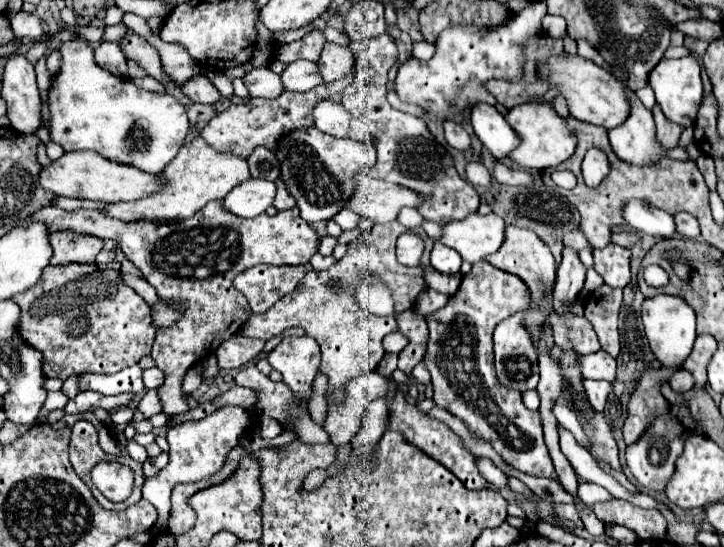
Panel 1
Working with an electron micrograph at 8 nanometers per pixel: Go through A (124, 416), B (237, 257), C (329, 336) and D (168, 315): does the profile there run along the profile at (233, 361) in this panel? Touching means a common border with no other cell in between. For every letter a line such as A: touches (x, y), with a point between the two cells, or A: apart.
A: apart
B: touches (224, 341)
C: touches (251, 337)
D: apart

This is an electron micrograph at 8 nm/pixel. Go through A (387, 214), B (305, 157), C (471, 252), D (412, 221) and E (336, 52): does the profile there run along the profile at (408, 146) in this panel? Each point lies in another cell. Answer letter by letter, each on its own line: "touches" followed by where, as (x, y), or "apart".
A: touches (400, 185)
B: touches (376, 154)
C: touches (459, 219)
D: touches (421, 214)
E: touches (354, 56)

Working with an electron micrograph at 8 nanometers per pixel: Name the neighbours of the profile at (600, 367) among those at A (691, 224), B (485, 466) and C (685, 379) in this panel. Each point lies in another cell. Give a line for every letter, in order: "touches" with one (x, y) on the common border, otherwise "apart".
A: apart
B: apart
C: apart

